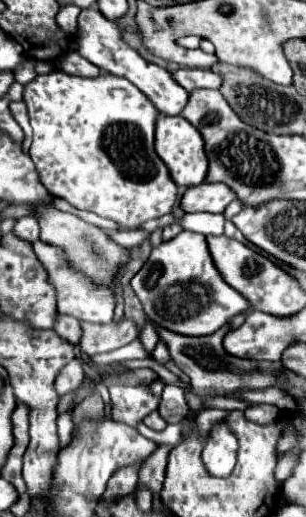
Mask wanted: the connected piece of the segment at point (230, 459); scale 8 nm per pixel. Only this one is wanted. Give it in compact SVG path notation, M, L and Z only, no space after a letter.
M216 421L208 433L208 441L202 449L202 461L210 475L228 477L236 465L238 441L232 431L228 431L228 423Z

